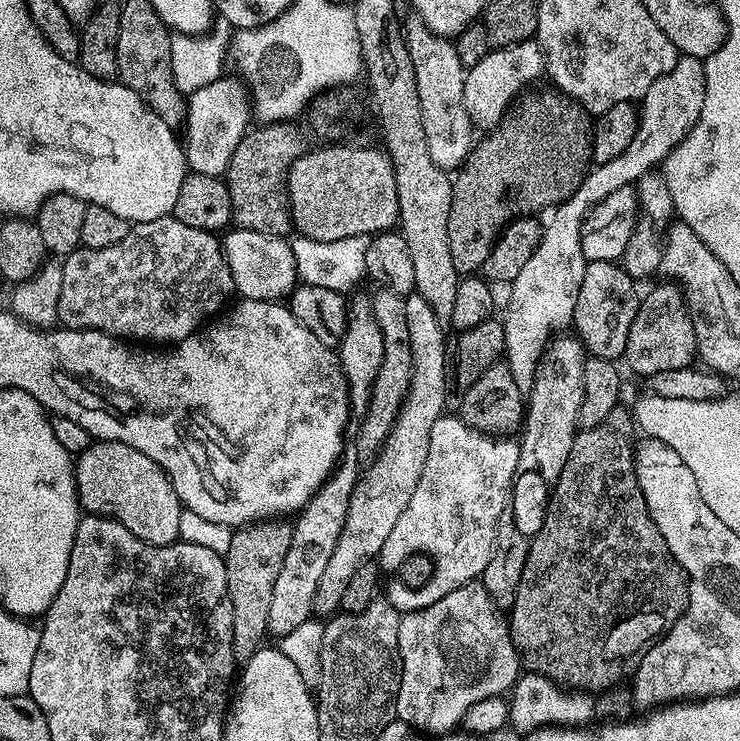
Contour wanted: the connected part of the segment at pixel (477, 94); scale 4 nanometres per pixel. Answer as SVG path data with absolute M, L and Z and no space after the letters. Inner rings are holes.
M535 39L523 40L520 44L506 46L505 48L493 47L478 62L478 66L467 69L464 73L464 89L462 98L466 106L466 114L477 129L491 130L508 115L513 107L516 95L527 84L532 84L541 75L545 75L544 51L540 49Z

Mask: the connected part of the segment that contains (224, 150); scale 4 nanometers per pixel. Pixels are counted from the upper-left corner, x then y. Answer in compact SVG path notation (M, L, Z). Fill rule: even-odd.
M227 78L215 80L210 82L210 86L202 86L202 90L193 92L187 97L182 125L182 147L184 158L193 172L223 177L230 166L230 158L234 158L238 142L242 142L253 123L254 113L249 97L241 81L236 80Z

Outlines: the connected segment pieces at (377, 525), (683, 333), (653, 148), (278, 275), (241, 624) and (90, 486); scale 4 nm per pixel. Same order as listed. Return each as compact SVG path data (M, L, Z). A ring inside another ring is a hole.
M415 294L404 296L406 306L406 330L408 331L408 345L412 355L412 377L408 379L408 395L400 406L400 413L385 438L380 451L374 459L363 469L362 475L356 481L356 488L352 491L350 506L346 510L344 529L338 538L338 546L334 546L334 554L330 554L330 562L326 562L326 571L318 581L318 590L314 594L313 613L320 618L328 618L340 608L342 593L346 586L350 586L350 578L354 570L366 563L375 561L379 557L386 538L390 538L390 530L394 530L394 522L398 522L398 514L410 502L414 494L414 486L418 486L418 478L422 474L422 466L426 466L426 450L430 450L430 426L438 422L440 416L445 415L444 403L448 400L448 384L450 388L450 372L446 367L446 352L444 356L444 328L445 325L436 317L434 310L430 310L430 302L426 298Z
M675 282L663 283L643 293L634 322L630 322L630 336L626 338L623 359L644 378L662 374L664 370L689 367L697 355L692 313L688 311L685 293Z
M681 55L672 69L662 74L662 78L654 82L654 86L644 91L643 101L638 108L636 133L634 138L630 138L630 146L626 146L622 154L610 158L610 162L596 164L578 186L576 193L564 203L557 204L549 215L553 216L549 218L548 224L546 220L543 225L534 254L530 254L526 266L522 266L522 270L518 270L516 277L510 281L512 293L508 296L508 309L505 310L504 316L502 315L504 356L514 382L522 390L531 388L536 377L536 367L539 366L544 356L544 349L553 339L554 334L563 333L572 323L572 311L578 302L578 289L582 286L582 274L586 263L584 255L580 253L580 230L584 227L590 209L602 203L610 194L614 194L614 190L635 185L636 181L641 180L646 173L659 169L664 159L680 145L682 138L686 138L688 131L696 124L698 114L702 114L702 102L705 98L704 60L699 56Z
M233 227L223 233L222 247L224 260L232 275L233 289L243 299L280 302L296 287L298 277L294 262L294 250L285 237L258 234L254 230Z
M284 518L257 520L233 531L230 550L225 554L228 597L232 607L232 652L237 661L248 661L259 653L268 636L268 614L270 612L270 593L278 579L278 570L290 550L292 524Z
M101 440L89 443L85 452L79 453L74 460L76 473L76 494L80 498L80 507L85 513L94 516L111 516L130 534L134 534L147 544L163 546L174 544L180 540L178 534L178 518L182 511L182 505L174 486L168 481L168 476L142 450L134 450L134 446L126 446L117 440Z

